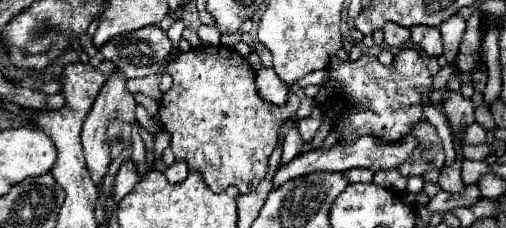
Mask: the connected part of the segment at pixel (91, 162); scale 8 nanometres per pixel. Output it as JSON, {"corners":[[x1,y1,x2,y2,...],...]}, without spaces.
{"corners":[[118,70,116,76,112,76,104,88,100,90,86,122,84,122,84,128,82,128,82,144,84,144,84,156,86,156,86,164,88,164,88,172,92,176,92,180,96,184,100,184,108,172,108,166,110,166,110,144,108,144,108,136,106,136,106,128,108,128,108,122,114,120,114,118,122,118,126,122,136,122,136,100,134,96,126,90,126,78,124,74]]}

